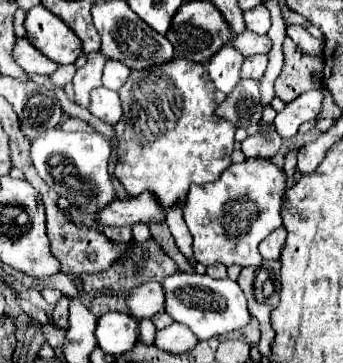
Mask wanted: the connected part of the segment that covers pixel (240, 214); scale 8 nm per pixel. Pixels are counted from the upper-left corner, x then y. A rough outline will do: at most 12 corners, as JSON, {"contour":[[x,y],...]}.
{"contour":[[270,159],[192,185],[184,221],[202,265],[260,265],[282,227]]}

